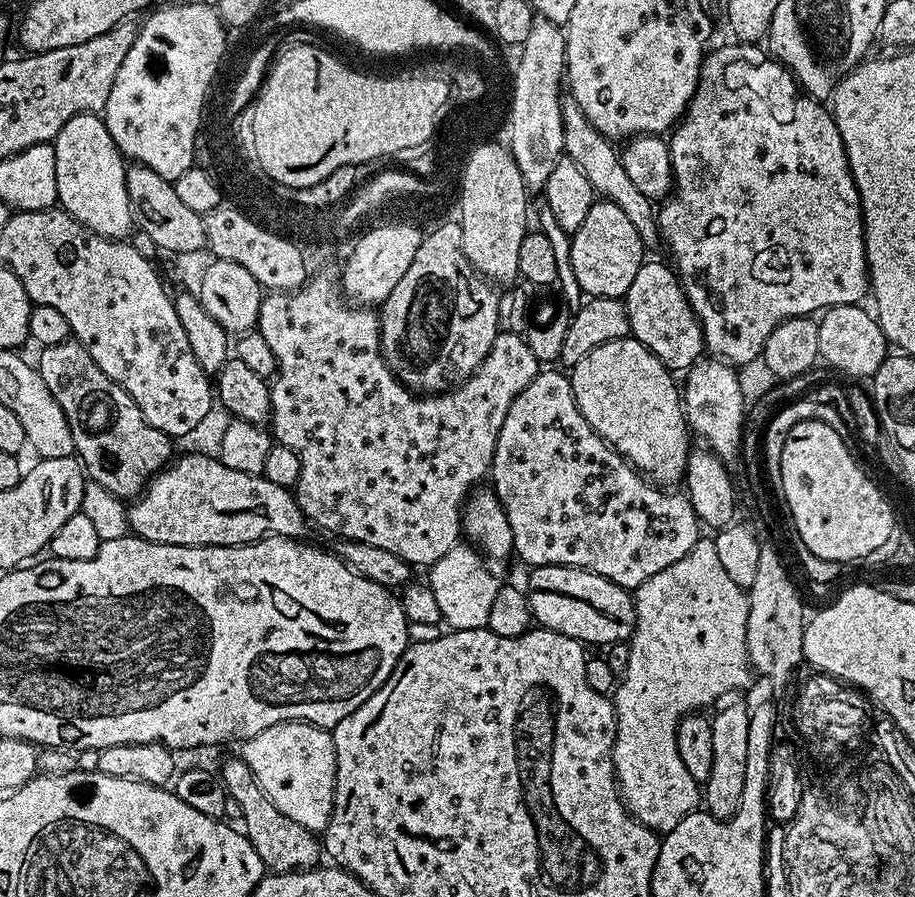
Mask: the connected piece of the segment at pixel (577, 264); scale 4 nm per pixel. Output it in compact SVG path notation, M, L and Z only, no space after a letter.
M600 198L593 202L590 214L586 214L582 226L570 237L570 262L583 295L623 298L630 290L630 282L634 282L634 274L638 274L646 262L646 246L642 238L638 238L638 230L634 230L630 218L626 218L614 202Z

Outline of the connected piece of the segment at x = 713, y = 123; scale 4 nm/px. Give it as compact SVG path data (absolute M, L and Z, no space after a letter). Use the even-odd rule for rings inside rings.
M731 43L732 44L724 44L721 48L714 49L713 52L711 49L711 51L705 55L704 64L700 68L700 81L696 87L696 93L692 96L692 101L688 103L688 109L686 109L683 116L680 117L680 123L677 124L675 128L671 129L670 139L668 140L668 149L670 158L672 159L672 183L674 187L667 199L665 199L658 208L658 236L662 241L662 244L664 240L665 246L668 247L669 254L672 255L673 261L671 260L671 263L674 265L675 271L678 273L679 279L682 281L683 287L686 289L688 303L692 305L692 310L696 314L696 319L700 321L700 329L704 332L705 349L707 349L717 361L723 362L728 366L737 366L736 364L748 364L751 360L759 361L764 347L766 346L766 338L770 338L770 334L783 322L783 320L789 320L795 316L811 317L813 314L819 313L821 310L837 308L843 304L860 304L861 301L863 301L863 296L867 297L869 295L870 285L868 282L866 250L864 249L864 215L862 214L862 206L860 205L860 195L854 186L854 176L850 174L850 170L848 169L846 150L844 149L842 138L838 134L836 119L821 101L812 99L811 96L805 94L801 89L800 93L799 90L796 89L799 88L798 81L793 78L792 73L789 72L779 60L769 55L759 43Z

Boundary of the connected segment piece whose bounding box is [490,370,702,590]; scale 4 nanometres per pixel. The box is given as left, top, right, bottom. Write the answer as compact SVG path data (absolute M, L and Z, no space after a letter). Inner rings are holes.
M537 372L534 382L510 402L494 450L491 487L509 518L515 555L520 555L528 566L564 564L567 568L585 568L635 590L646 578L654 578L658 570L686 558L702 539L702 525L683 491L665 490L645 478L592 429L578 410L571 379L560 372Z

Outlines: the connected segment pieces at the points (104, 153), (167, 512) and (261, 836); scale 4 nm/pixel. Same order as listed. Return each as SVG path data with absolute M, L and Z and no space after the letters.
M91 112L70 118L70 122L66 122L56 136L54 158L59 207L94 234L107 240L124 240L134 228L130 194L126 194L128 168L114 138L110 138L110 130L106 130L103 119Z
M185 451L180 461L160 469L147 484L139 497L127 505L128 526L131 535L141 536L155 544L177 544L191 548L235 548L237 544L255 544L266 536L303 537L310 528L295 495L282 486L274 486L261 475L230 470L219 458Z
M243 758L226 761L218 768L218 775L224 785L224 791L231 800L238 802L238 810L242 810L242 831L254 846L254 850L258 850L258 858L262 858L265 869L296 874L321 863L322 844L317 833L298 826L298 822L292 821L291 818L286 818L286 814L282 814L282 810L278 810L278 806L274 806L274 802L266 798Z

